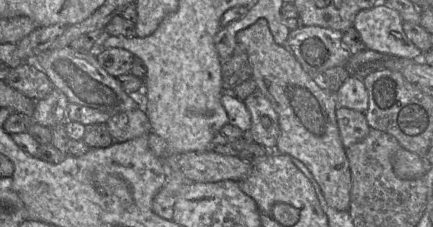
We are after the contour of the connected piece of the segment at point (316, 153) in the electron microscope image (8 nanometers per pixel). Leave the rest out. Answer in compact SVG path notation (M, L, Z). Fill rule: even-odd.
M259 19L250 27L239 31L236 39L237 51L243 51L248 56L252 67L252 79L278 115L280 133L274 150L300 160L308 168L320 185L329 206L338 211L349 211L351 172L336 120L336 109L339 106L334 94L323 90L316 84L286 45L278 45L274 41L266 19Z

